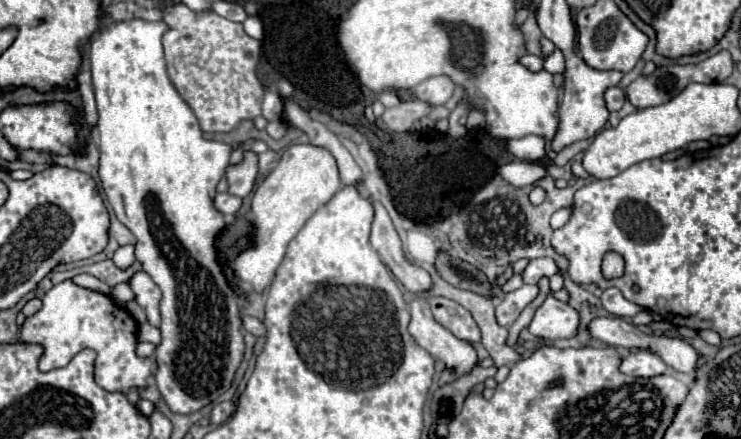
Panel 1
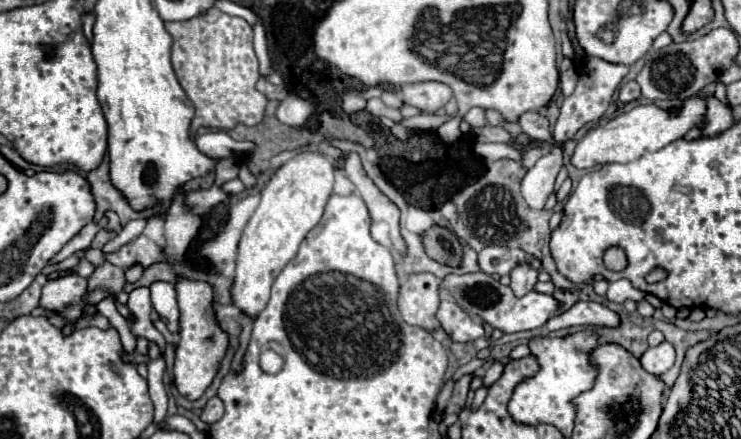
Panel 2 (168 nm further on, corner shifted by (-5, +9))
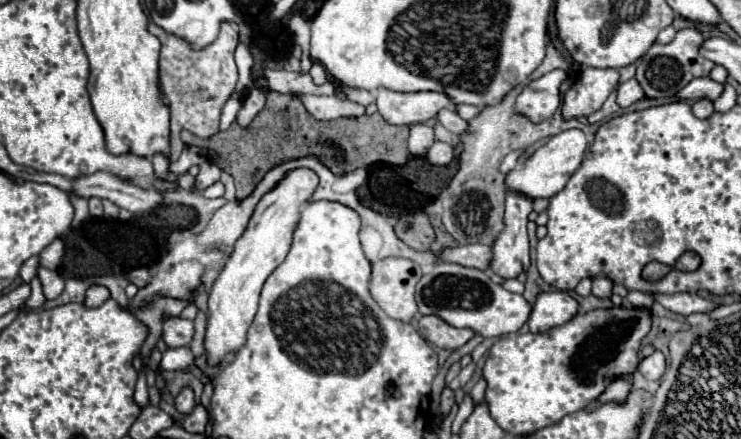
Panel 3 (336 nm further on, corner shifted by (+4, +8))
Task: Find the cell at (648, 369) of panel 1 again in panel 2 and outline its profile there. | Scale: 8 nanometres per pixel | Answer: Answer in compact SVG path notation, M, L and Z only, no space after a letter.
M661 342L655 348L647 348L641 354L639 362L641 362L641 366L649 374L661 376L661 374L665 374L673 366L673 362L675 362L675 350L673 350L673 346L669 342Z

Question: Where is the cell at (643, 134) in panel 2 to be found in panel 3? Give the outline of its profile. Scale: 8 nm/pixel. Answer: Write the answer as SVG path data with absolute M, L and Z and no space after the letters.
M568 129L568 131L562 131L554 137L550 137L550 141L546 145L542 145L538 151L534 151L522 165L518 165L506 173L506 177L504 177L506 191L524 193L528 199L538 199L538 197L550 199L552 195L556 195L558 191L562 191L566 187L568 177L582 163L584 151L586 151L586 135L580 129Z

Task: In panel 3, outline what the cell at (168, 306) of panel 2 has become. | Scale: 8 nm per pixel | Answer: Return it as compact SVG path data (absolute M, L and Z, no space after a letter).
M172 317L168 321L164 321L164 331L162 331L162 339L170 349L176 347L188 347L194 335L194 323L188 319L178 319Z

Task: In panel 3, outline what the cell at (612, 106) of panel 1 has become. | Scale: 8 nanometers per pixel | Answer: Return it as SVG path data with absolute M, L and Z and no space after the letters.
M628 79L618 85L618 105L620 107L630 107L632 103L640 101L644 97L644 91L636 79Z

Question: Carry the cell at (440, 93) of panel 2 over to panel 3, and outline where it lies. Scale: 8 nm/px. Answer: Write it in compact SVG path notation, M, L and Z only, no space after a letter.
M378 89L376 107L382 119L390 125L416 125L434 119L444 107L452 107L450 99L442 93L398 93L390 89Z

